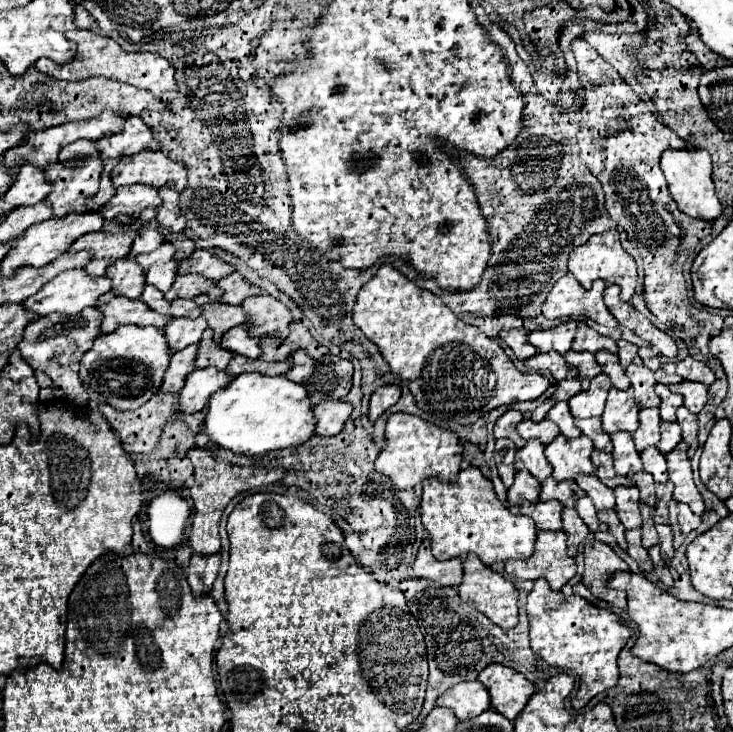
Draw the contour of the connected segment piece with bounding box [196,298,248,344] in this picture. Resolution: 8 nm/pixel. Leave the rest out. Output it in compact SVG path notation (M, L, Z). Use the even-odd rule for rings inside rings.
M196 298L202 308L204 308L204 318L208 320L208 326L214 330L214 342L218 344L222 340L222 334L226 334L226 330L240 326L248 320L248 314L242 310L242 306L230 306L230 304L222 304L222 302L210 302L206 298Z

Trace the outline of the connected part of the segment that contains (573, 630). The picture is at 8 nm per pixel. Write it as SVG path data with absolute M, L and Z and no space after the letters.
M544 578L534 582L534 590L528 594L528 620L530 620L530 646L532 652L544 658L550 666L562 666L574 670L580 678L580 690L576 698L586 704L596 694L616 686L618 682L618 652L626 646L632 630L610 610L588 604L582 596L564 596L560 590L550 590Z

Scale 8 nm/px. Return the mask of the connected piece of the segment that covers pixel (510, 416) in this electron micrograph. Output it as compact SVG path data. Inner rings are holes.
M508 410L506 414L502 414L498 420L496 420L496 426L494 426L494 436L496 438L510 438L518 448L522 448L526 444L526 440L522 440L516 432L516 424L524 418L522 412L518 410Z

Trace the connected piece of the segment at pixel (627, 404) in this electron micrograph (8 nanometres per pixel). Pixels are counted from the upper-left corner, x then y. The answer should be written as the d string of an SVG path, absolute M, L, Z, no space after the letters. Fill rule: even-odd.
M610 388L602 414L602 428L606 434L614 434L618 430L632 434L638 428L638 406L634 402L634 390Z

